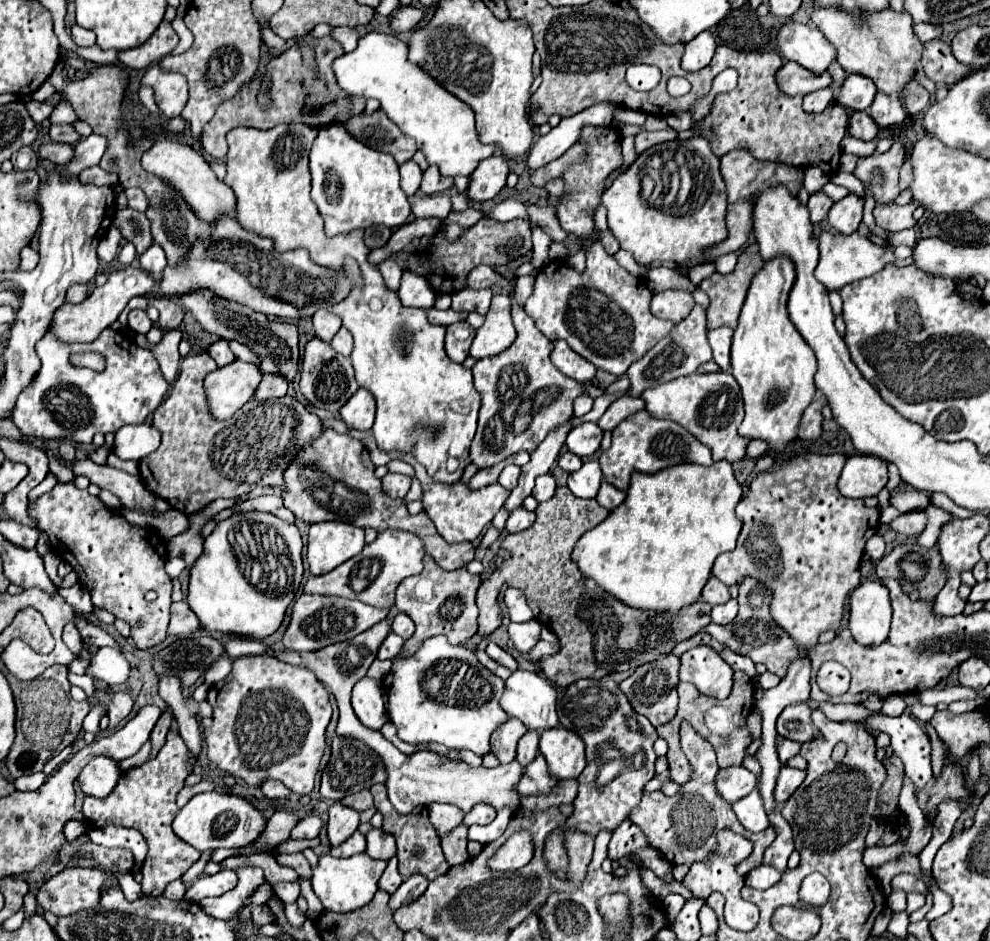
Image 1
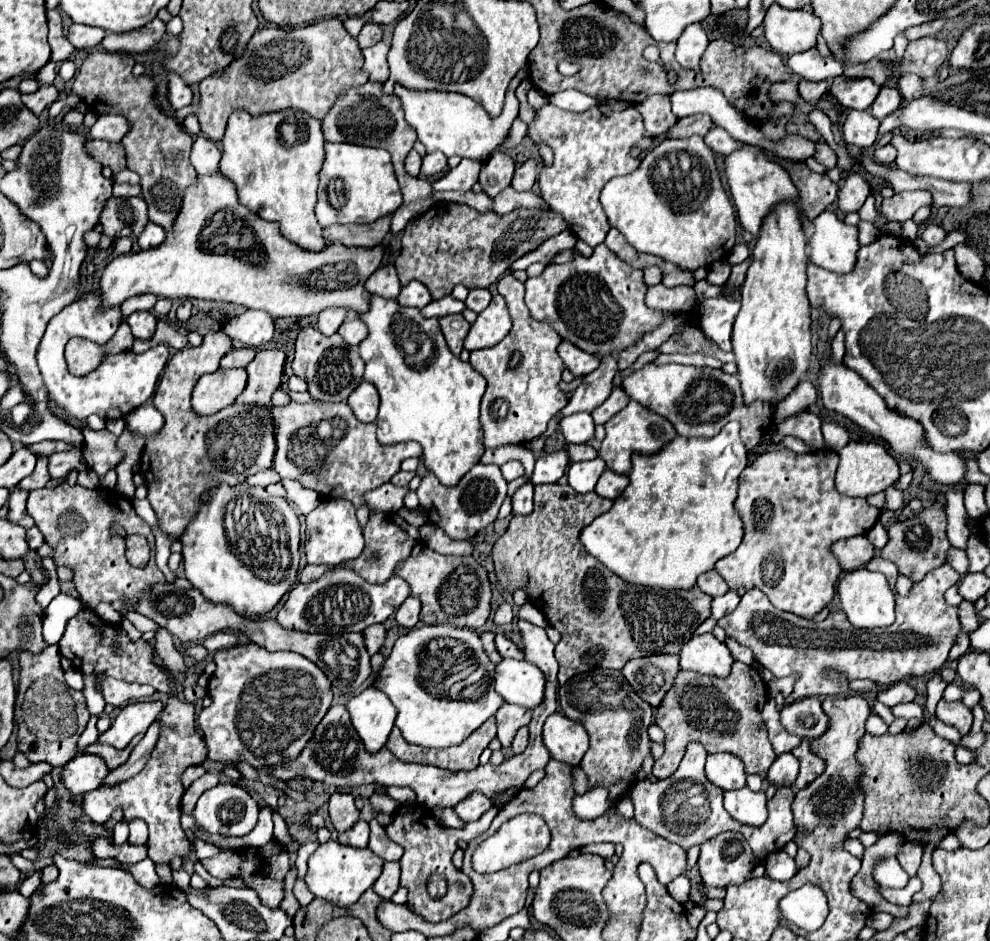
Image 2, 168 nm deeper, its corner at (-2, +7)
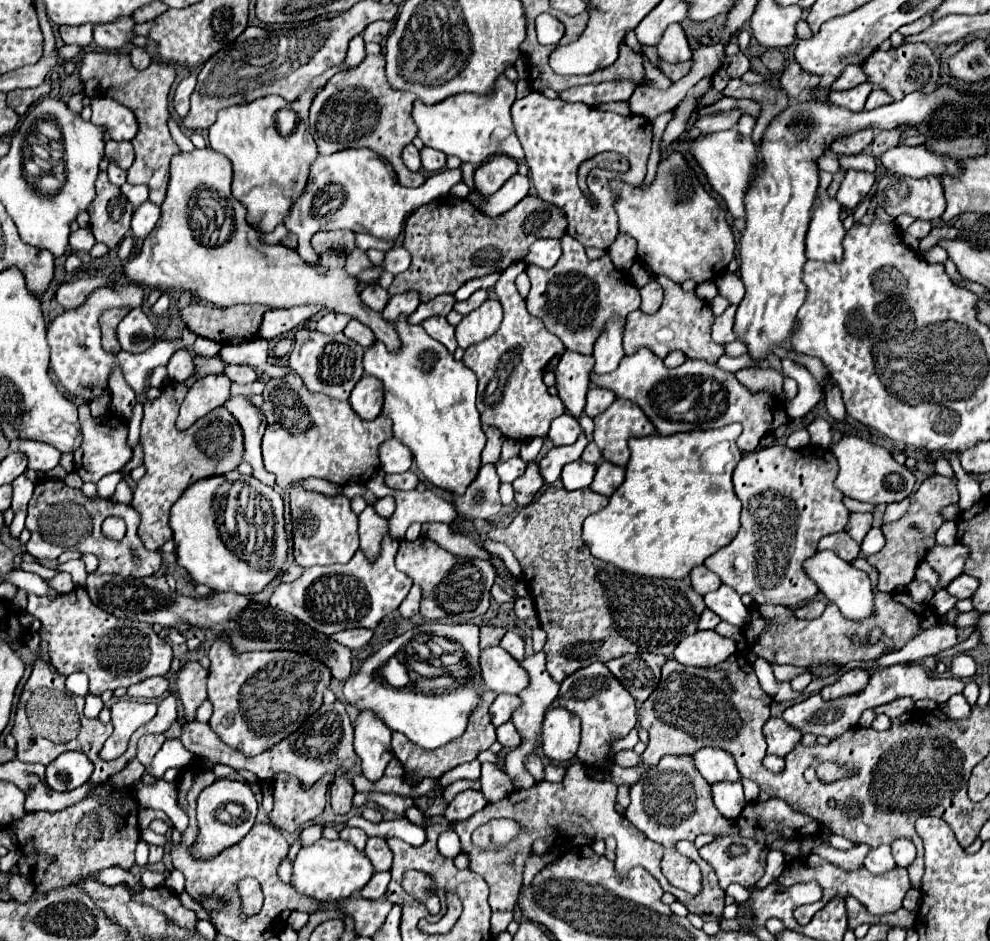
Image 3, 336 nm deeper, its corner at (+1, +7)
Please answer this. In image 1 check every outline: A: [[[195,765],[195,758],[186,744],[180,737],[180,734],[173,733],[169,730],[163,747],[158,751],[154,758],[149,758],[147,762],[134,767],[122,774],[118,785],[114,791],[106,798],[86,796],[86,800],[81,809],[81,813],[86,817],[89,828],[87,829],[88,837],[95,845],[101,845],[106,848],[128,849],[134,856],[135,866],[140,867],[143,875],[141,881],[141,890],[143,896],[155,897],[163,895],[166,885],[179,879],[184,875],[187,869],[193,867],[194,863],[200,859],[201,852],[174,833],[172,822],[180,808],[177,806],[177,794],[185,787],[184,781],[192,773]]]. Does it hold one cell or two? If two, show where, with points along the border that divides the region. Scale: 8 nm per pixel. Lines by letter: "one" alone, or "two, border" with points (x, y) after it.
A: two, border (89, 826), (115, 824), (135, 828), (144, 838), (148, 848), (141, 866)

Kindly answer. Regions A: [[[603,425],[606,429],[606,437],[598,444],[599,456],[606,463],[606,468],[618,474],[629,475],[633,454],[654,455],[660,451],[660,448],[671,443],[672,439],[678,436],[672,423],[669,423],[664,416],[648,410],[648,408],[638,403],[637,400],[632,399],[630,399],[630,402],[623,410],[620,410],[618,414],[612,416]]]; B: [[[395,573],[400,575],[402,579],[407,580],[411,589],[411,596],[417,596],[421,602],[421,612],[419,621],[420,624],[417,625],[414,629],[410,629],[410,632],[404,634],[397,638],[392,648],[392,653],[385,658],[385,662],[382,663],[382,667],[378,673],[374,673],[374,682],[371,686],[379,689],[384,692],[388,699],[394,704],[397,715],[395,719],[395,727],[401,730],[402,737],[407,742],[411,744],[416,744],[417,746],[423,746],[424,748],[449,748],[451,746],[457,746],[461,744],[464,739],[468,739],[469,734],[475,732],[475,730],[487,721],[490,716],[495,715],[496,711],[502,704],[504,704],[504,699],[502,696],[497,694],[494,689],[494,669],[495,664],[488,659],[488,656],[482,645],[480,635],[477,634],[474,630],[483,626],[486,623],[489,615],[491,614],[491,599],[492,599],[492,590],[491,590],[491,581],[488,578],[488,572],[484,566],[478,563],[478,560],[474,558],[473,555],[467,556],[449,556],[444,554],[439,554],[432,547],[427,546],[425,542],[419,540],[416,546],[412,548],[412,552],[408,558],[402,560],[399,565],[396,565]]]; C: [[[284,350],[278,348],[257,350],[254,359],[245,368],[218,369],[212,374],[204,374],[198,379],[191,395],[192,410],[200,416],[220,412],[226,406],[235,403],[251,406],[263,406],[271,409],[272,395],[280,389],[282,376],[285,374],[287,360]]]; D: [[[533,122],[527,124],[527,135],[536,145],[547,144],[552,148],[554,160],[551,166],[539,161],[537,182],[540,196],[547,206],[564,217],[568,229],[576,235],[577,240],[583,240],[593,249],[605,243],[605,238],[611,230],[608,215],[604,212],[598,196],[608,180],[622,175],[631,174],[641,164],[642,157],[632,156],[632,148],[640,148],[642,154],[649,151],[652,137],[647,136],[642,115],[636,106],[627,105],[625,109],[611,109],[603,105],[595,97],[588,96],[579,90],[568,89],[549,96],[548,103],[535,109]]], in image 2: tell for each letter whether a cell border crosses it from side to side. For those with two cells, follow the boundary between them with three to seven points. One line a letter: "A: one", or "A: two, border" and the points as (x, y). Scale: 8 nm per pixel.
A: one
B: two, border (420, 624), (447, 622), (458, 627), (468, 627), (473, 630)
C: two, border (246, 369), (246, 384), (235, 398), (235, 402)
D: two, border (548, 101), (557, 107), (576, 111), (581, 111), (588, 106), (601, 103)

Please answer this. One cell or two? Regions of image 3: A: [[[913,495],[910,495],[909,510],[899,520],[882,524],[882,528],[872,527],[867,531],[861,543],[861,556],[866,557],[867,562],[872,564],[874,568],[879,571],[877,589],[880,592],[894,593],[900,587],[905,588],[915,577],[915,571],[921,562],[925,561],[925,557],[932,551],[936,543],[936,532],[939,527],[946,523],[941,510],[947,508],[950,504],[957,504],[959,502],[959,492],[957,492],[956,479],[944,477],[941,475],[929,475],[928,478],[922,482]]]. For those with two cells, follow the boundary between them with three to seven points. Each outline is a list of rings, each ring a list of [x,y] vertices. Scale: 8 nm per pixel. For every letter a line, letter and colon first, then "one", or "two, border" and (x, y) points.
A: two, border (882, 528), (884, 545), (878, 551), (866, 557)

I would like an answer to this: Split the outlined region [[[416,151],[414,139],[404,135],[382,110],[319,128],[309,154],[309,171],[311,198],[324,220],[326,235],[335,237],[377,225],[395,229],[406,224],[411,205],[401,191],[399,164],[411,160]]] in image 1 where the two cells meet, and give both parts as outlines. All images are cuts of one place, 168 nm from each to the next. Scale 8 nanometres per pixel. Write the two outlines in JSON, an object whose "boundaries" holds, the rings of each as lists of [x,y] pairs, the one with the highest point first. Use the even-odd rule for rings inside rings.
{"boundaries":[[[[382,110],[370,115],[351,116],[344,124],[347,132],[358,139],[358,142],[365,143],[367,147],[376,151],[390,154],[398,164],[411,160],[417,151],[414,139],[404,135]]],[[[344,123],[317,130],[309,154],[309,171],[311,198],[330,237],[377,225],[395,229],[406,224],[411,215],[408,197],[401,191],[399,164],[394,157],[358,142],[347,132]]]]}

